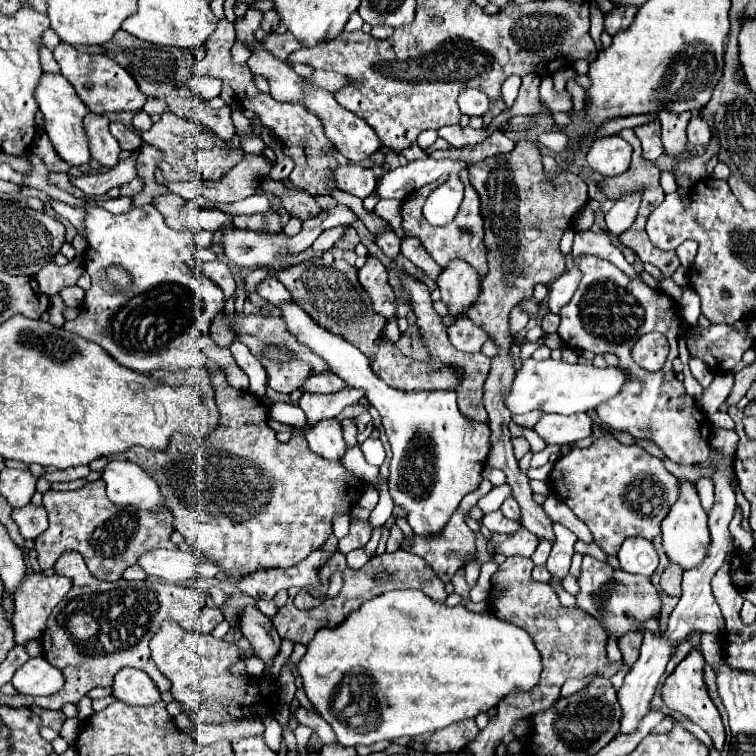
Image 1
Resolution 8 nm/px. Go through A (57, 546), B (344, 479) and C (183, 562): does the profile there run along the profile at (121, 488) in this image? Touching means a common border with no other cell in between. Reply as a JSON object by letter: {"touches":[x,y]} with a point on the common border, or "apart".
{"A":{"touches":[127,506]},"B":{"touches":[144,471]},"C":"apart"}

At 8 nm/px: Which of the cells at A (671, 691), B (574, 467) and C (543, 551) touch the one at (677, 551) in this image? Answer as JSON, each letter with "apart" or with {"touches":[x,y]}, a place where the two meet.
{"A":"apart","B":{"touches":[669,508]},"C":"apart"}

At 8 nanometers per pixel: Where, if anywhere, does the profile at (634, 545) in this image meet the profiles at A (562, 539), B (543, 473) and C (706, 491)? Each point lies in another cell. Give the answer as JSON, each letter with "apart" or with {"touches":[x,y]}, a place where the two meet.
{"A":"apart","B":"apart","C":"apart"}

